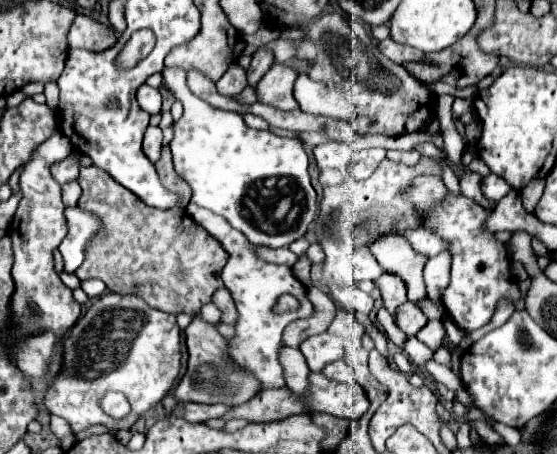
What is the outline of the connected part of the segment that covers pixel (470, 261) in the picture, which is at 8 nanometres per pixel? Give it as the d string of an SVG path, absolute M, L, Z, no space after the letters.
M422 174L416 176L400 196L410 202L416 214L422 218L422 228L440 236L446 242L446 252L452 256L450 284L440 292L444 310L450 314L456 326L464 332L472 332L490 322L496 302L500 298L520 298L518 284L510 274L508 250L498 242L494 232L484 228L484 222L490 218L492 210L480 206L476 200L466 198L464 194L452 194L440 176Z

